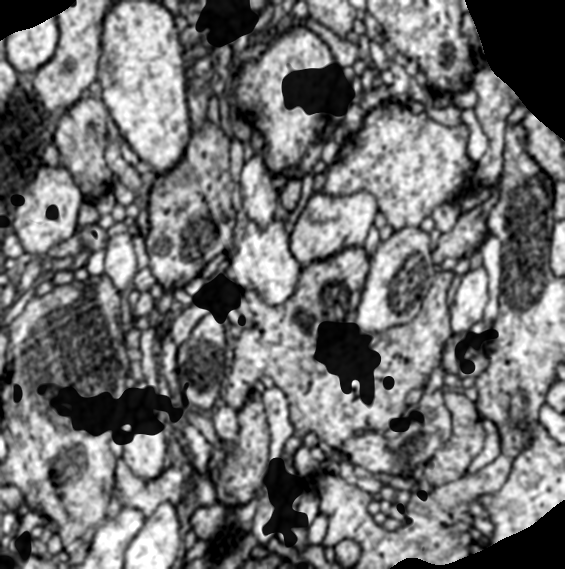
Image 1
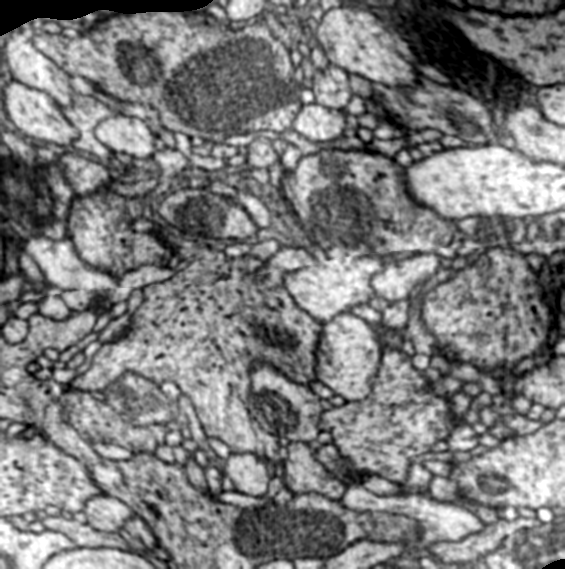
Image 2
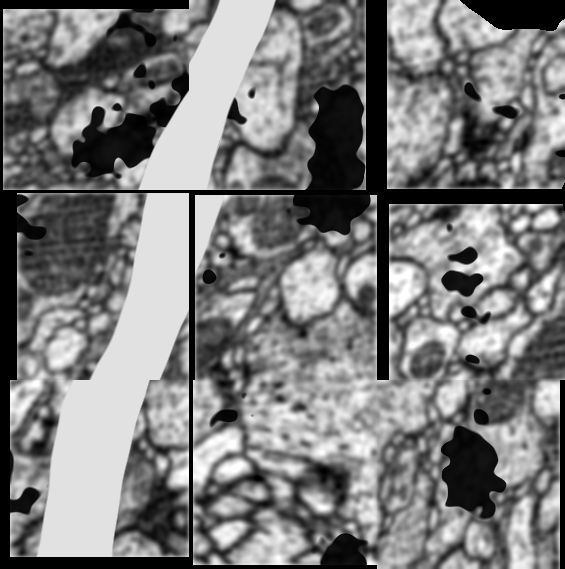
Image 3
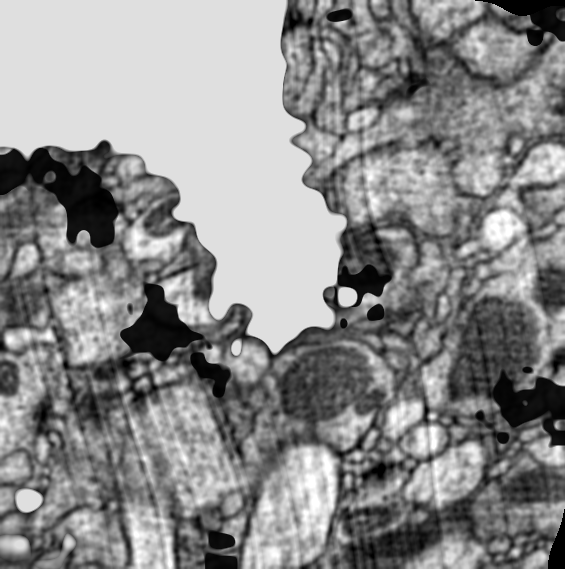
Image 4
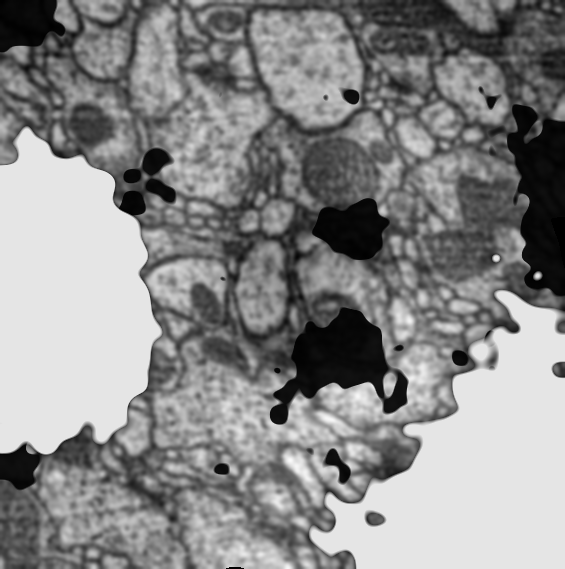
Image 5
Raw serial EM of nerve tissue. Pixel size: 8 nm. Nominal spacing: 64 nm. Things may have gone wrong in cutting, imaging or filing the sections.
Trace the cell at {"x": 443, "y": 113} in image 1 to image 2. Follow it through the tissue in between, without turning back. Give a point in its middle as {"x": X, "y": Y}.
{"x": 418, "y": 478}

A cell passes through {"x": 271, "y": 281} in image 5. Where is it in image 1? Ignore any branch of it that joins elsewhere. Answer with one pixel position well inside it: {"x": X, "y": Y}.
{"x": 263, "y": 261}

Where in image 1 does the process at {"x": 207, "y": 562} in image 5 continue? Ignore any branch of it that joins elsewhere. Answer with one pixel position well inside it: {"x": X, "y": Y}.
{"x": 469, "y": 440}

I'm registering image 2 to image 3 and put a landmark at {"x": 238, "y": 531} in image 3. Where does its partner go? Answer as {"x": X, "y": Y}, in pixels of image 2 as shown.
{"x": 59, "y": 317}

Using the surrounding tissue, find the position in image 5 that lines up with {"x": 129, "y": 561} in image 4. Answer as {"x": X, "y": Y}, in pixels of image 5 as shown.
{"x": 135, "y": 28}

